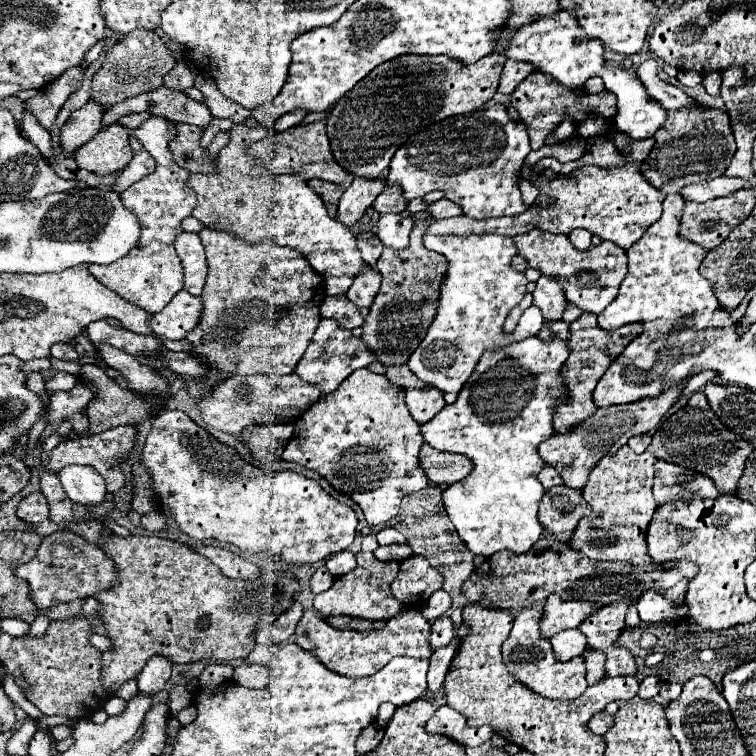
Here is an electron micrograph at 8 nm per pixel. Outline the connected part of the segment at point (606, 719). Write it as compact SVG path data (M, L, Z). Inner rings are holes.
M605 710L595 714L591 720L589 720L589 728L595 732L595 734L605 734L609 728L613 726L613 716L607 714Z

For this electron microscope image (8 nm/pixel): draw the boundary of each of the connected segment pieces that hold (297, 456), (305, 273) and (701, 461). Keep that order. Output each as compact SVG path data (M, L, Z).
M361 368L353 372L349 380L341 382L341 386L333 394L321 398L297 420L295 436L283 452L283 460L301 464L317 472L339 494L349 496L363 510L369 524L377 526L399 514L403 496L429 486L429 480L419 466L421 444L423 436L419 432L419 424L411 418L405 404L405 390L391 384L387 376L379 376L369 372L367 368Z
M203 228L199 232L199 238L203 242L209 264L207 284L201 294L205 308L197 328L193 328L189 336L185 336L185 340L191 344L191 354L199 356L201 362L209 368L207 376L203 378L209 382L209 386L203 386L199 400L209 398L213 394L213 388L229 376L295 372L297 362L305 354L305 348L309 346L309 340L317 330L317 320L321 320L319 306L321 300L325 300L323 276L307 264L301 252L297 252L295 248L273 244L271 240L249 244L235 234L211 228Z
M695 392L685 406L661 422L647 450L665 462L673 462L703 476L711 476L721 494L735 494L737 482L745 470L745 460L753 452L753 444L725 428L709 408L705 394Z

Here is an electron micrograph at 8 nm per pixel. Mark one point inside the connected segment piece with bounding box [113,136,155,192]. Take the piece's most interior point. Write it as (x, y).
(142, 164)

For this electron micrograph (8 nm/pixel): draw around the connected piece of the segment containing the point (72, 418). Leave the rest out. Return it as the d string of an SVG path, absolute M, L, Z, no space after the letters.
M77 382L77 386L69 392L55 392L51 394L51 406L47 412L47 424L69 420L73 424L73 430L79 434L87 432L89 420L85 416L85 406L91 400L93 392L83 386L83 382Z

